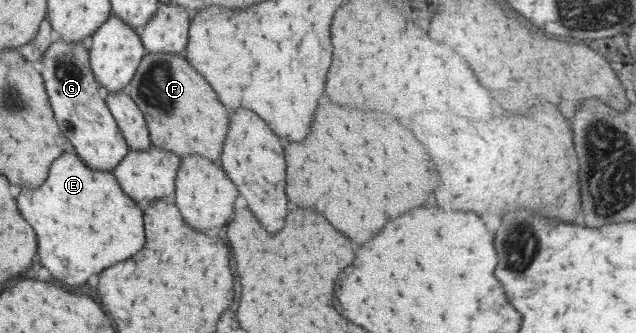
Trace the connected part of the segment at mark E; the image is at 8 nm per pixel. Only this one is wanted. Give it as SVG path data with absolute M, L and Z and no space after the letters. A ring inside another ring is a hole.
M69 143L66 151L58 158L58 161L50 167L48 179L32 189L32 191L20 191L18 197L18 209L20 215L32 225L38 239L38 255L42 267L50 269L52 275L72 287L80 287L88 281L90 275L96 275L110 265L130 259L144 247L144 227L142 227L142 211L138 205L128 199L119 181L111 171L92 171L76 153Z

